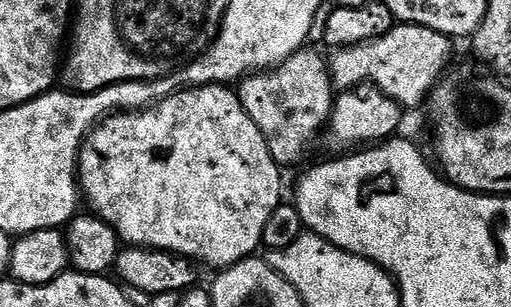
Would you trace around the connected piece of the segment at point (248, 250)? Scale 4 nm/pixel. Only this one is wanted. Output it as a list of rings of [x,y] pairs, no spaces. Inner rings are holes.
[[[209,84],[206,86],[191,86],[182,92],[176,91],[167,97],[166,100],[160,100],[154,106],[146,110],[131,110],[126,114],[111,114],[106,117],[90,133],[90,143],[99,144],[99,152],[91,146],[84,147],[79,153],[79,186],[82,195],[91,203],[90,211],[99,219],[104,220],[116,234],[124,245],[132,248],[156,248],[162,252],[169,252],[177,256],[185,256],[192,262],[204,260],[209,267],[214,270],[230,268],[238,260],[246,260],[256,255],[255,251],[260,251],[265,234],[265,222],[273,215],[273,210],[284,199],[283,196],[283,176],[281,166],[269,154],[269,146],[257,130],[253,118],[243,109],[243,103],[240,102],[238,95],[230,87],[221,84]]]

